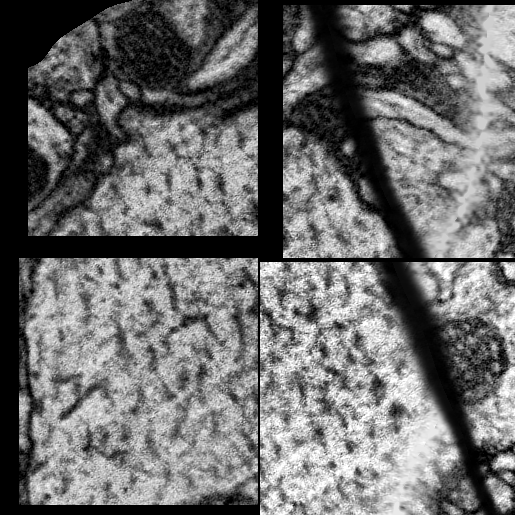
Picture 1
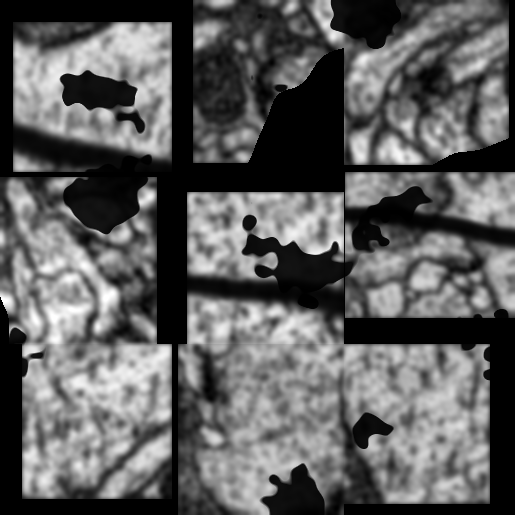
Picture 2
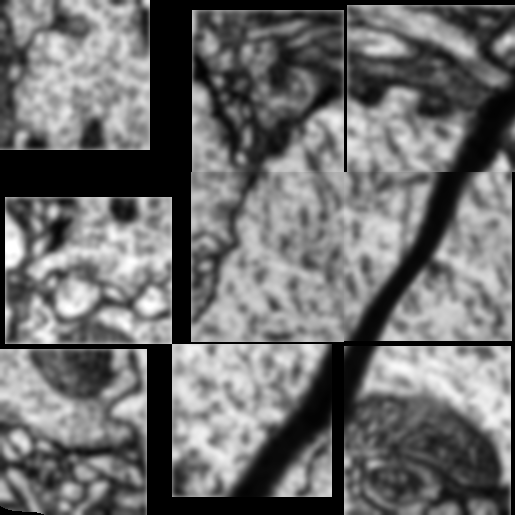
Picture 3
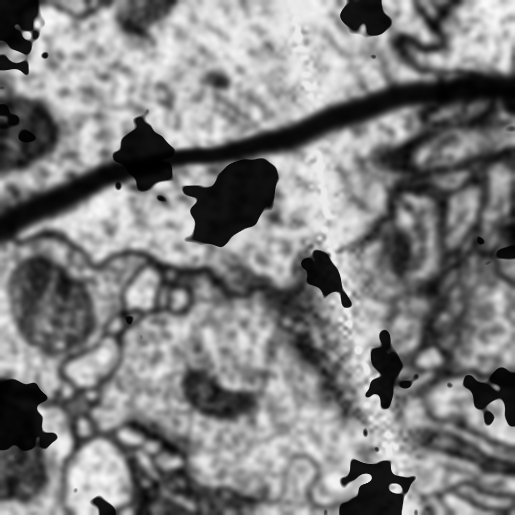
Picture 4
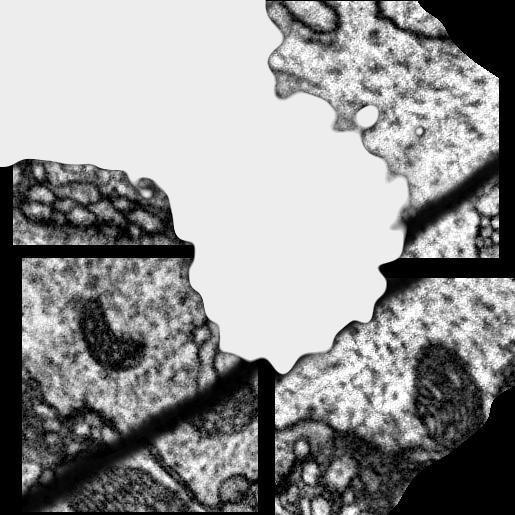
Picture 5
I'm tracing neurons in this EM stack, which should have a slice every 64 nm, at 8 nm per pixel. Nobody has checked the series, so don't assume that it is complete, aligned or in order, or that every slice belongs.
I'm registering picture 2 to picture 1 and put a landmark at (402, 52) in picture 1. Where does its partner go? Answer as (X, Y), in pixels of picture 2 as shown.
(35, 250)

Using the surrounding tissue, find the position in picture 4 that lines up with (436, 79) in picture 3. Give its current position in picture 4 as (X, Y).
(459, 166)

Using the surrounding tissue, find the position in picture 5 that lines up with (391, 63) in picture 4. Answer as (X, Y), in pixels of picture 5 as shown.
(309, 32)

